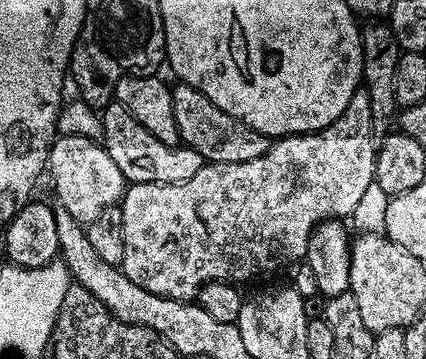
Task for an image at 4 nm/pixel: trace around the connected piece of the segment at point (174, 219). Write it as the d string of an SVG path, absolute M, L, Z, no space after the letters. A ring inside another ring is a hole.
M359 90L340 118L327 128L275 139L260 158L231 164L206 162L188 182L130 184L120 201L124 238L122 273L152 294L190 302L212 280L250 280L261 272L274 272L285 264L293 265L305 257L310 235L317 224L352 216L364 190L374 182L375 155L372 105L366 91Z

